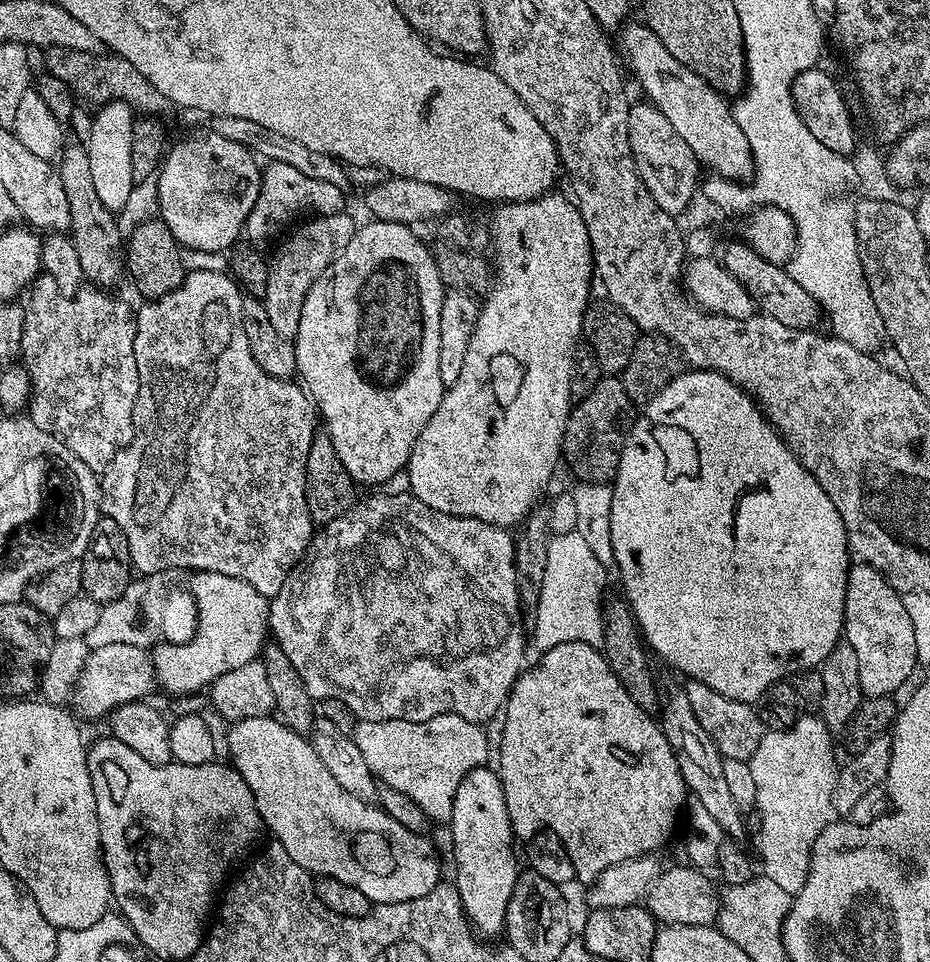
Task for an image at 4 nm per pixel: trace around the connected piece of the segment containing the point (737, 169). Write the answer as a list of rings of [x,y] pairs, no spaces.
[[[625,23],[619,29],[618,35],[620,35],[621,44],[619,47],[622,52],[622,47],[624,47],[624,52],[628,55],[628,64],[632,67],[632,72],[636,75],[641,90],[648,95],[645,97],[658,110],[662,110],[662,114],[666,114],[670,126],[674,126],[674,131],[682,134],[686,146],[690,146],[690,150],[694,150],[697,160],[705,169],[712,168],[708,170],[715,175],[724,176],[727,180],[737,182],[751,177],[754,172],[754,161],[750,142],[746,142],[746,134],[742,134],[742,126],[738,126],[738,122],[732,117],[732,104],[721,93],[714,91],[701,76],[694,74],[694,70],[682,66],[682,62],[678,62],[678,58],[674,58],[674,54],[670,54],[670,50],[666,50],[666,46],[662,46],[662,42],[658,42],[658,38],[648,29],[647,24],[632,23]]]

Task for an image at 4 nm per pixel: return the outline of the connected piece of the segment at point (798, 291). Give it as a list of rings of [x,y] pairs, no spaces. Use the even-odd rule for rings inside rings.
[[[737,238],[733,244],[725,246],[722,262],[726,266],[726,270],[730,274],[734,274],[734,278],[738,278],[738,282],[742,282],[742,286],[746,286],[746,290],[752,295],[755,307],[763,315],[782,322],[782,326],[791,328],[812,330],[819,325],[816,324],[819,320],[821,323],[822,309],[820,305],[816,303],[813,296],[806,294],[806,290],[802,290],[802,286],[798,286],[798,282],[794,282],[791,271],[787,267],[760,257],[743,239]]]

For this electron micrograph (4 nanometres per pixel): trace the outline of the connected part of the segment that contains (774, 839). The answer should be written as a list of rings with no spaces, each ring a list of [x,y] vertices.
[[[807,714],[801,715],[793,724],[789,724],[783,728],[777,728],[775,730],[765,731],[762,742],[758,742],[758,750],[754,750],[751,760],[748,761],[750,771],[754,777],[754,783],[758,790],[758,798],[756,799],[755,811],[760,814],[760,828],[758,831],[758,837],[760,837],[760,860],[758,856],[758,864],[762,867],[763,875],[770,878],[770,882],[775,882],[778,886],[782,886],[782,890],[791,892],[793,894],[800,892],[802,886],[808,880],[808,871],[810,870],[810,862],[812,861],[812,847],[814,842],[818,838],[818,834],[828,824],[833,823],[834,809],[832,806],[832,799],[834,798],[834,786],[836,785],[836,773],[838,771],[838,760],[836,764],[836,752],[832,749],[832,736],[827,724],[819,715],[813,714],[813,716],[807,716]]]

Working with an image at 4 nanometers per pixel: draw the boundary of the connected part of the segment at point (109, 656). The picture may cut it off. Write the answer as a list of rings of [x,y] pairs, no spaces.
[[[126,642],[98,646],[89,651],[84,669],[76,679],[70,697],[70,708],[81,721],[96,720],[99,716],[107,717],[112,709],[120,708],[123,704],[135,704],[151,697],[148,695],[157,691],[157,688],[152,657],[145,649],[126,646]]]

